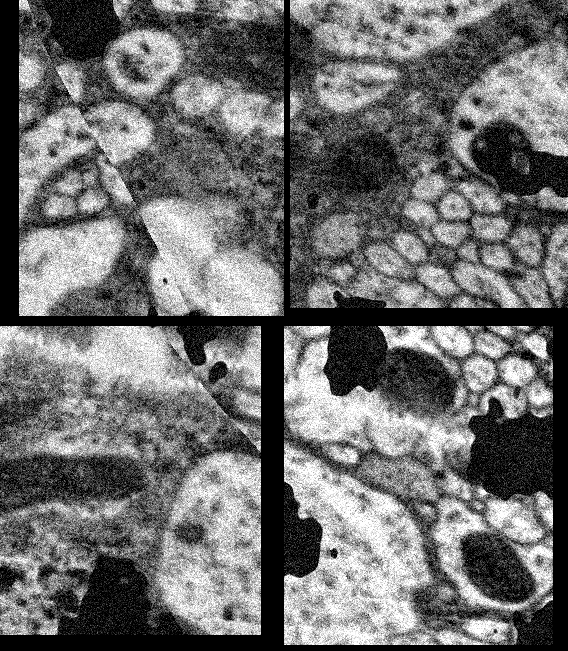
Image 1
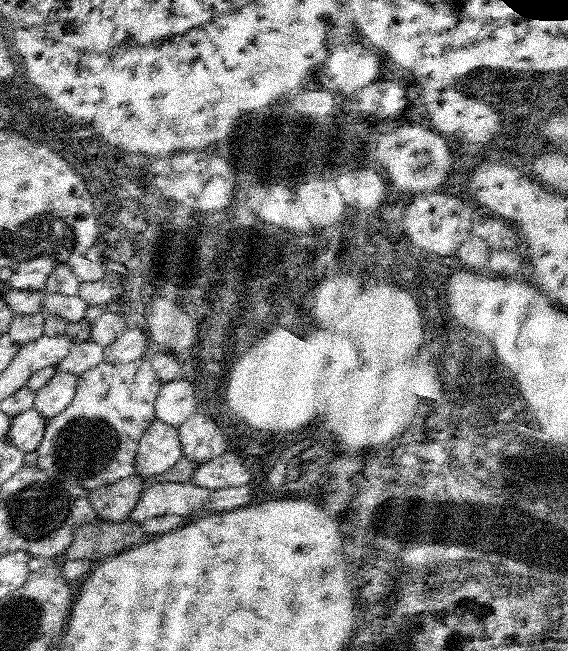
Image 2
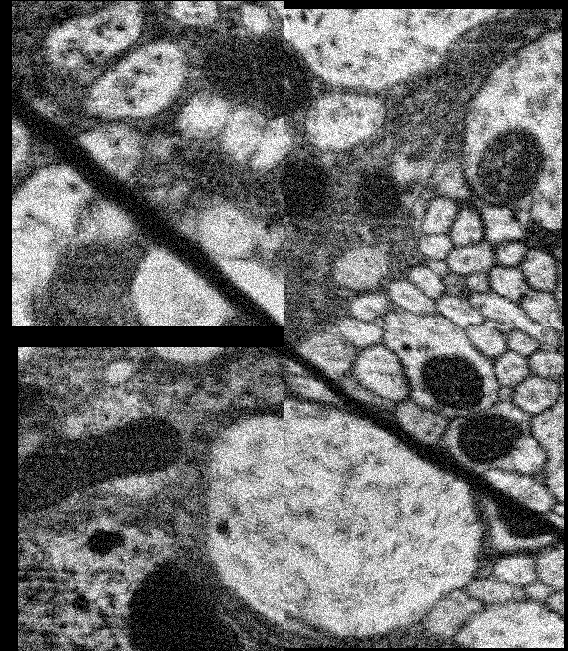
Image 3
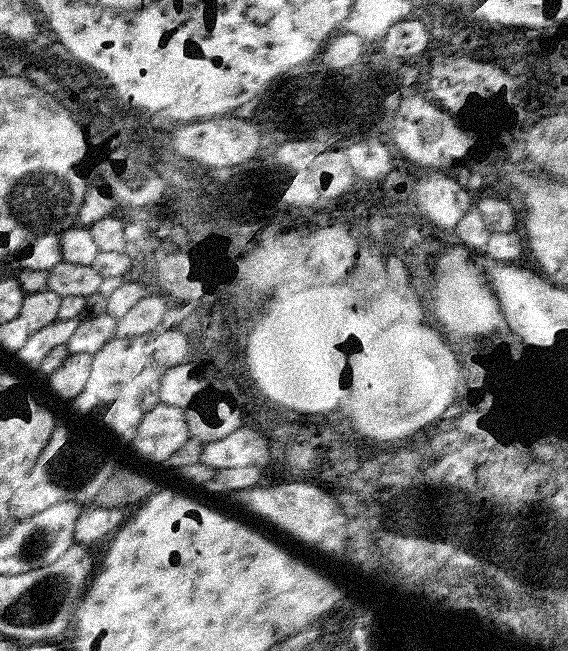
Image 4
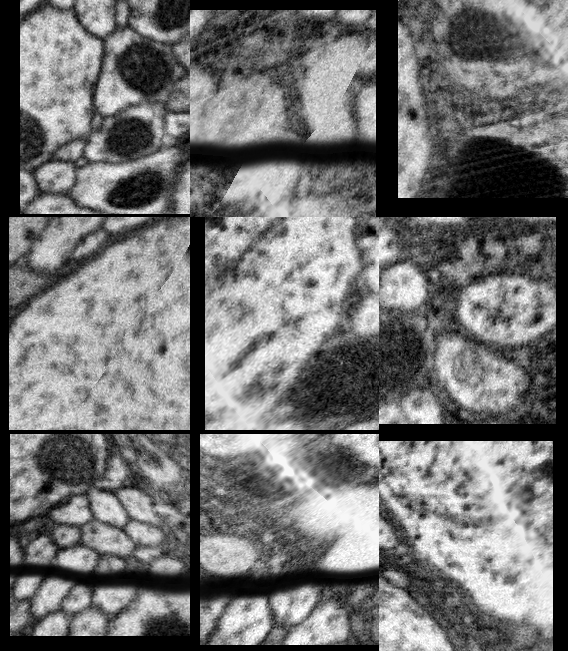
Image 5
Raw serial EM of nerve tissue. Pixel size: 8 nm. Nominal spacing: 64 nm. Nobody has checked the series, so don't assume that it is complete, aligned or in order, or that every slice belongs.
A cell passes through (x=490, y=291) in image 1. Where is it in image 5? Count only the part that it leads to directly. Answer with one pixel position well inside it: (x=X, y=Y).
(x=56, y=586)

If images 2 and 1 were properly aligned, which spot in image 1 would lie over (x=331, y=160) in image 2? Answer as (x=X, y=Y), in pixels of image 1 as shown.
(x=225, y=70)

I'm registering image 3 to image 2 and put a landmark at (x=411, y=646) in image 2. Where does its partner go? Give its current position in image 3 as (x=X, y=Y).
(x=153, y=578)

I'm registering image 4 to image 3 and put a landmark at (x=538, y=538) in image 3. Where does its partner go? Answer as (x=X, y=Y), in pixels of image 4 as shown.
(x=24, y=630)

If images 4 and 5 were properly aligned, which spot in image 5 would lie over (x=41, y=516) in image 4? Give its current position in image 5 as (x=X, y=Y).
(x=128, y=113)

